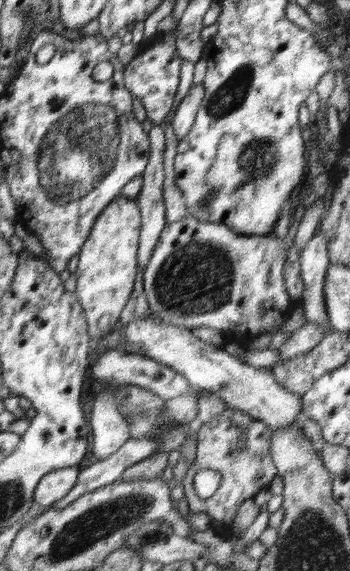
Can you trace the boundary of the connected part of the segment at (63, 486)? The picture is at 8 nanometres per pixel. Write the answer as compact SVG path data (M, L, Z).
M67 467L45 474L35 491L35 504L49 507L62 500L77 484L79 467Z

